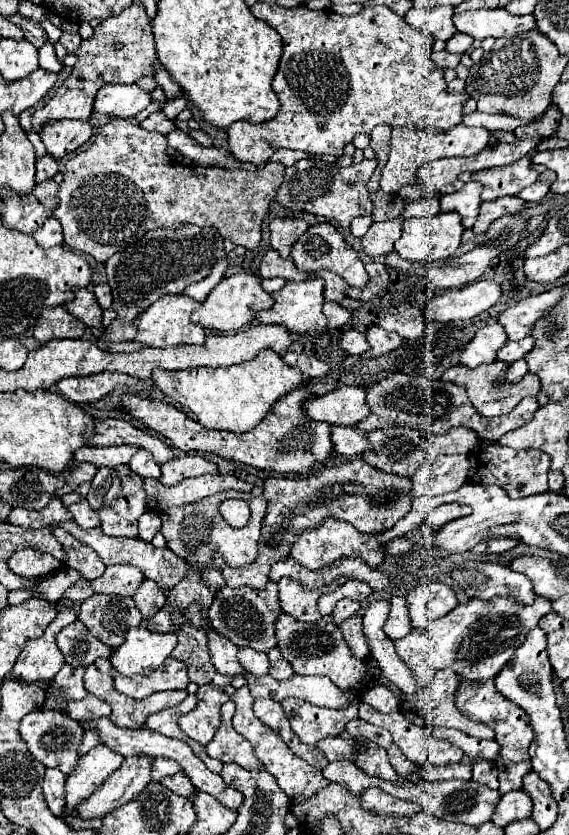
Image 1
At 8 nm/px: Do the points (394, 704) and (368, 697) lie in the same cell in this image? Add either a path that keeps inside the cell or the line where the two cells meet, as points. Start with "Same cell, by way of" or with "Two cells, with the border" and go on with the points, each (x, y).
Same cell, by way of (388, 707)

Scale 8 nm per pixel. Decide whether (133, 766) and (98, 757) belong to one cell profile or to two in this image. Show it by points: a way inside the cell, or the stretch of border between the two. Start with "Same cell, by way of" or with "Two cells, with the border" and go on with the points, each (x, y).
Two cells, with the border (75, 813), (78, 803), (87, 799), (92, 793), (95, 793), (102, 787), (104, 781), (110, 778), (110, 775), (113, 775), (122, 766), (125, 758)

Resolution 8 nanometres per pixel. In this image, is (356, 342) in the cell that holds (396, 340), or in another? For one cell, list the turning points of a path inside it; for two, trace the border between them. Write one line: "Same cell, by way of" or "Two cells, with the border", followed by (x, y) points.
Two cells, with the border (363, 356), (363, 354), (366, 351), (370, 350), (370, 344), (366, 339), (366, 334)

